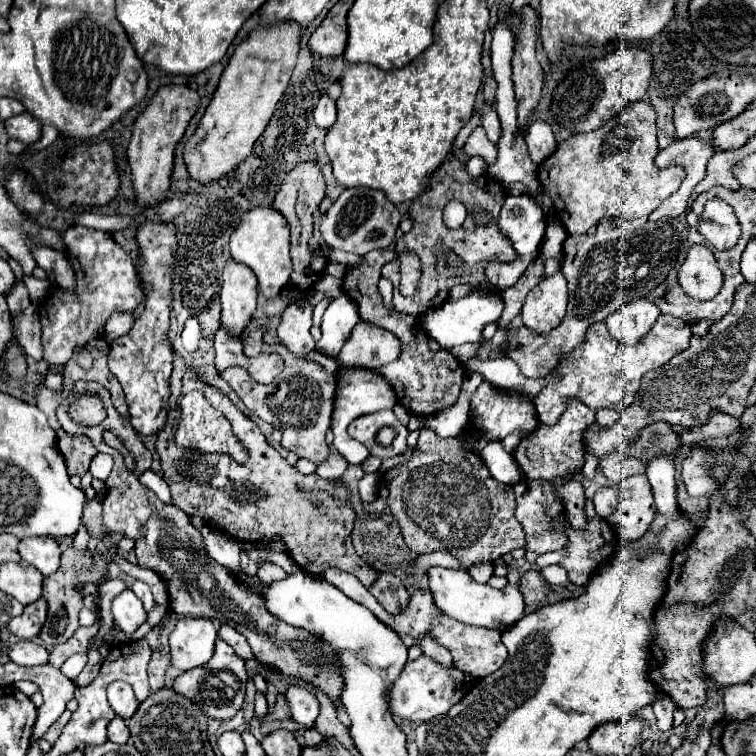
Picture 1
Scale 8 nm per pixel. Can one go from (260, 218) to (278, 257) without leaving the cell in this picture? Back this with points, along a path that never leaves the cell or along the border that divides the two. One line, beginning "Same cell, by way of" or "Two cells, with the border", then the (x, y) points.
Same cell, by way of (268, 250)

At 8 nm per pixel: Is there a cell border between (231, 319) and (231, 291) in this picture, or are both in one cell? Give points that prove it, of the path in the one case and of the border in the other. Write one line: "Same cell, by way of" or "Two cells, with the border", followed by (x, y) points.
Same cell, by way of (235, 320)

